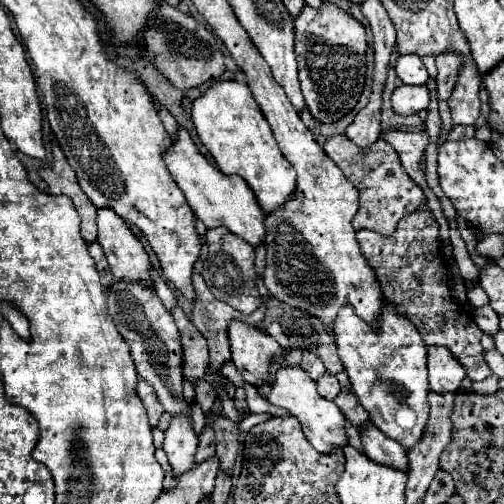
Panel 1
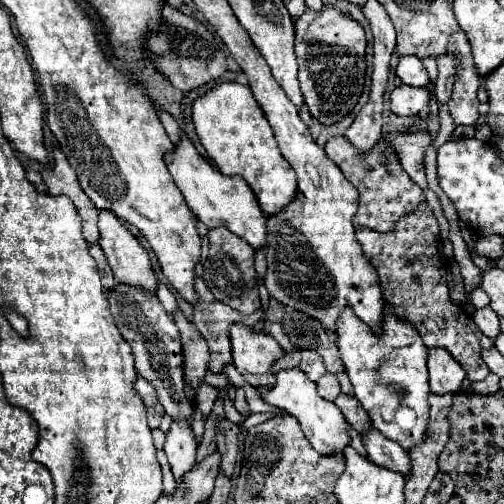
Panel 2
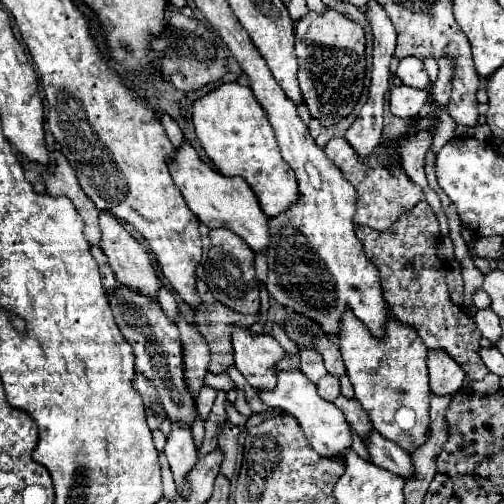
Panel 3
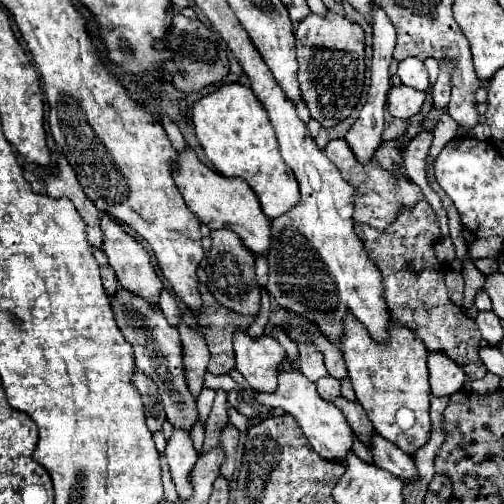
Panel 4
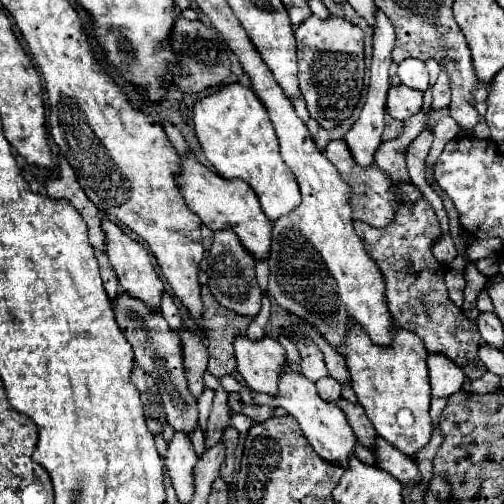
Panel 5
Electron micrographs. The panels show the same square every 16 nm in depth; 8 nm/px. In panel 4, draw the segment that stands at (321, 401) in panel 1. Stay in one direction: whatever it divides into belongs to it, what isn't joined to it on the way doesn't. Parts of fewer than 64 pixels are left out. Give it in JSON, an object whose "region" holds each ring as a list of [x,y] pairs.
{"region":[[[282,372],[280,380],[278,380],[278,392],[274,392],[272,396],[252,394],[252,398],[258,400],[260,404],[266,404],[266,406],[272,406],[272,408],[284,408],[290,416],[296,418],[304,436],[308,438],[312,448],[324,460],[340,462],[340,464],[346,466],[346,456],[352,452],[352,444],[354,444],[354,432],[348,426],[342,410],[336,408],[332,402],[322,400],[316,392],[316,386],[302,372]]]}

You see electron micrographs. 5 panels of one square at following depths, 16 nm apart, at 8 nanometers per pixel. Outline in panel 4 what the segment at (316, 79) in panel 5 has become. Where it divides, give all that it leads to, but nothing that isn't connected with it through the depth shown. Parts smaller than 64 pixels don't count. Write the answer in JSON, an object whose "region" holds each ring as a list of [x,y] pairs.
{"region":[[[328,12],[326,18],[310,14],[296,26],[296,54],[298,54],[298,82],[310,116],[318,120],[324,128],[336,126],[340,120],[348,118],[360,100],[364,88],[364,32],[358,24],[344,20],[344,16]]]}

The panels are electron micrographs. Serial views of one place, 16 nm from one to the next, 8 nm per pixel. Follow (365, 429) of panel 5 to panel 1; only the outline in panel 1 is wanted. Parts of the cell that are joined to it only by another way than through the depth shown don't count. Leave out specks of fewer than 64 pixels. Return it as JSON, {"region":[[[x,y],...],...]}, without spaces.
{"region":[[[340,392],[338,398],[334,400],[338,404],[338,408],[342,410],[342,414],[352,422],[352,426],[356,430],[364,428],[364,424],[368,424],[368,412],[362,408],[362,404],[358,402],[358,398],[354,394],[346,394],[346,392]]]}

